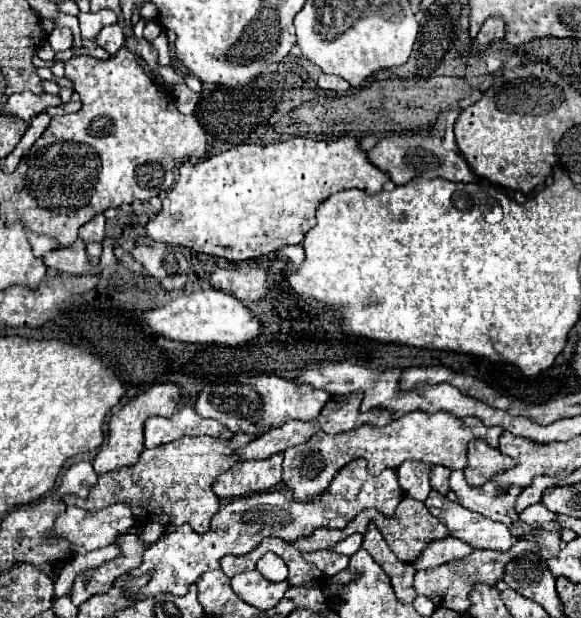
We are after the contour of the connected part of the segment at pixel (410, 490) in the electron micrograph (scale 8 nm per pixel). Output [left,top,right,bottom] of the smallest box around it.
[398,462,430,500]

